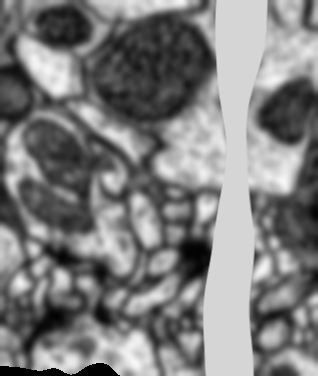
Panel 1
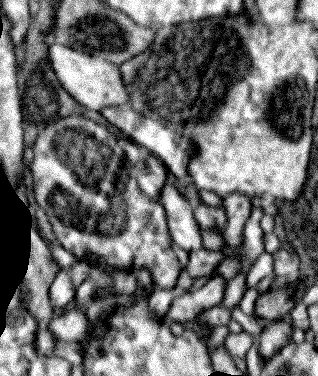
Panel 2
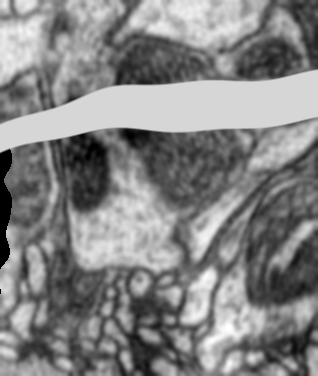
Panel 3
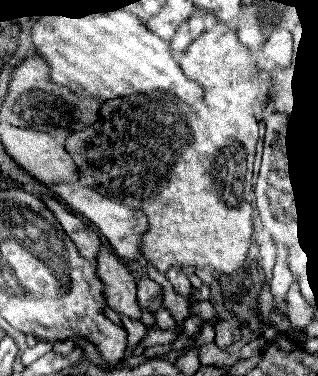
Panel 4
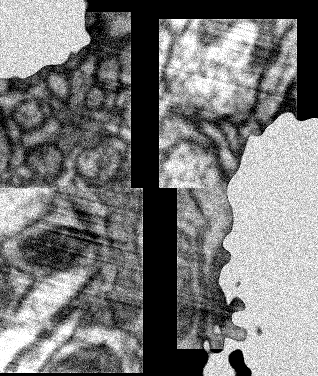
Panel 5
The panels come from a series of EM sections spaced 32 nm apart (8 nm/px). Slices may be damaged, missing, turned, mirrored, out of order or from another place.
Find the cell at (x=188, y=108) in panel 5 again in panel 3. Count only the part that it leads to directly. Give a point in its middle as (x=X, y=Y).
(x=293, y=231)

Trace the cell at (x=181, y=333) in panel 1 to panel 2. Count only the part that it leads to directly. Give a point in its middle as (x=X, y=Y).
(x=237, y=346)

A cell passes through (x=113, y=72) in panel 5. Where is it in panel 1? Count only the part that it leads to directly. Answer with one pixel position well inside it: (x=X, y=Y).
(x=178, y=212)

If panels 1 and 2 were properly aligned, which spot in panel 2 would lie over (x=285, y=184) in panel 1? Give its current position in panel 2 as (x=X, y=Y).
(x=287, y=184)

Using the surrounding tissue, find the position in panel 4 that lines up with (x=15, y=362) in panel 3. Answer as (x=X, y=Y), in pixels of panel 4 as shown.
(x=305, y=355)

